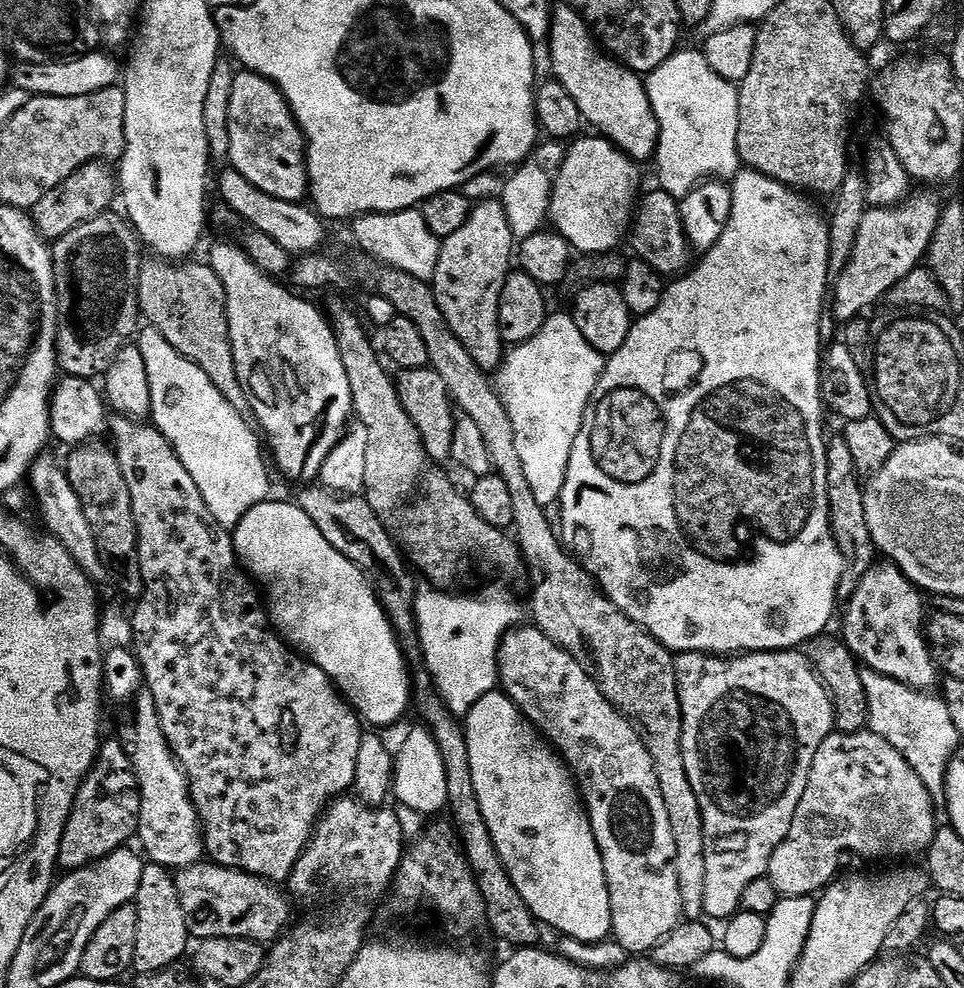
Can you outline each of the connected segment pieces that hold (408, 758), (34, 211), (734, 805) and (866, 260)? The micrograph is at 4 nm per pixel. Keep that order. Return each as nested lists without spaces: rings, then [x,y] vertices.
[[[425,727],[414,729],[401,744],[397,747],[395,759],[395,774],[393,776],[393,797],[407,808],[399,809],[396,812],[398,822],[402,826],[405,837],[416,838],[421,835],[422,829],[425,827],[426,820],[423,820],[419,814],[434,814],[441,812],[448,805],[448,795],[446,794],[446,772],[442,761],[442,754],[438,751],[437,743],[434,742],[431,732]]]
[[[97,162],[82,166],[66,182],[58,182],[50,194],[46,194],[30,209],[30,219],[36,225],[36,231],[45,241],[61,240],[70,230],[78,230],[86,222],[98,218],[113,207],[112,199],[118,196],[118,176],[113,165],[108,162]]]
[[[803,651],[787,652],[746,652],[729,656],[710,656],[706,652],[682,652],[675,657],[676,685],[682,710],[682,750],[686,774],[690,774],[690,786],[694,786],[694,794],[698,794],[698,806],[702,806],[704,833],[706,834],[706,902],[704,916],[709,921],[727,921],[741,911],[742,894],[746,894],[746,886],[758,878],[767,876],[770,858],[774,858],[774,850],[782,846],[786,834],[790,834],[790,826],[794,822],[794,814],[798,810],[798,802],[802,802],[802,794],[806,790],[806,782],[810,778],[810,766],[814,762],[814,754],[818,754],[818,746],[826,737],[831,736],[836,722],[836,712],[832,708],[832,700],[824,681],[816,675]]]
[[[932,190],[913,191],[908,199],[894,208],[869,207],[862,227],[858,230],[858,242],[854,242],[852,260],[846,270],[834,282],[834,296],[830,312],[837,321],[847,322],[867,313],[875,300],[883,301],[910,270],[921,267],[927,257],[928,247],[936,233],[942,200]]]

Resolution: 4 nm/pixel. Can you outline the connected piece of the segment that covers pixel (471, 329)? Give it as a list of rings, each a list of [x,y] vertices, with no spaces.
[[[481,200],[473,203],[472,213],[462,222],[462,227],[450,238],[442,241],[438,254],[438,266],[430,281],[438,306],[454,330],[454,338],[466,346],[470,358],[485,370],[501,367],[506,355],[506,345],[498,326],[498,306],[502,298],[502,286],[506,286],[508,273],[514,268],[514,237],[510,222],[506,222],[506,210],[499,200]]]

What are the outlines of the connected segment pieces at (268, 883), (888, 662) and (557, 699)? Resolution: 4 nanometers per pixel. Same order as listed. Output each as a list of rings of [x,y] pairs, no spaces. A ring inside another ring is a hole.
[[[201,862],[191,864],[189,868],[179,869],[175,877],[178,898],[182,901],[182,914],[186,914],[188,935],[197,941],[210,938],[246,938],[268,946],[279,940],[293,923],[293,901],[286,895],[285,889],[271,880],[264,880],[261,876],[255,876],[237,868],[223,868],[221,864]]]
[[[873,562],[847,597],[842,639],[869,672],[894,678],[911,688],[935,689],[938,665],[932,659],[926,635],[925,593],[901,572],[897,564]]]
[[[517,626],[512,629],[511,632],[507,632],[504,635],[503,640],[500,641],[500,652],[496,655],[496,664],[500,668],[500,674],[498,677],[499,687],[502,689],[504,695],[509,696],[514,703],[520,708],[520,712],[527,720],[530,721],[533,726],[538,729],[546,737],[547,743],[551,744],[553,748],[556,749],[557,753],[562,757],[565,764],[568,765],[572,770],[573,777],[580,789],[580,795],[584,801],[584,807],[587,811],[590,822],[592,823],[592,829],[594,830],[594,838],[598,842],[600,847],[600,853],[602,854],[602,862],[604,863],[604,873],[606,874],[606,882],[608,883],[608,893],[610,894],[610,910],[612,911],[612,931],[611,935],[616,936],[616,940],[621,944],[622,947],[628,951],[628,954],[648,954],[651,953],[654,946],[658,946],[658,942],[662,942],[662,938],[666,938],[666,934],[670,934],[670,930],[674,930],[680,923],[682,923],[682,917],[684,916],[684,911],[682,910],[682,893],[678,890],[678,870],[676,869],[676,847],[674,846],[674,830],[670,830],[670,818],[666,815],[666,798],[662,798],[662,786],[658,782],[658,774],[656,773],[656,767],[654,762],[650,758],[650,750],[646,750],[644,745],[644,739],[640,737],[639,731],[635,724],[632,723],[628,717],[622,715],[622,713],[612,705],[612,703],[607,700],[606,697],[602,694],[602,690],[599,686],[596,685],[595,680],[592,679],[592,676],[589,672],[583,668],[582,665],[576,659],[569,654],[566,650],[562,650],[553,642],[550,638],[546,638],[546,634],[542,634],[540,629],[535,626]]]

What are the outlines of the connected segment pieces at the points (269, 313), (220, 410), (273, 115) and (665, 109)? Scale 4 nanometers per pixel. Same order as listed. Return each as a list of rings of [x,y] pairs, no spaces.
[[[239,243],[214,245],[210,267],[216,271],[226,290],[230,342],[238,378],[251,399],[253,417],[257,421],[260,419],[272,443],[272,456],[281,474],[288,480],[319,481],[322,462],[330,458],[330,450],[338,446],[354,416],[350,382],[342,367],[342,354],[338,354],[338,342],[331,323],[310,301],[299,300],[296,297],[299,295],[291,287],[283,288],[279,279],[258,270]]]
[[[156,328],[145,329],[139,333],[138,346],[146,361],[146,375],[150,377],[151,423],[172,443],[182,466],[198,482],[210,514],[224,528],[234,530],[251,508],[265,503],[270,496],[268,468],[252,433],[253,425],[222,398],[218,386],[206,378],[206,370],[178,354]]]
[[[240,70],[230,94],[231,167],[258,190],[291,204],[308,196],[308,162],[304,131],[280,89],[257,72]]]
[[[676,51],[658,70],[647,73],[646,87],[660,127],[654,165],[663,191],[680,201],[703,180],[715,178],[728,182],[741,171],[738,154],[740,89],[714,72],[703,51]]]

